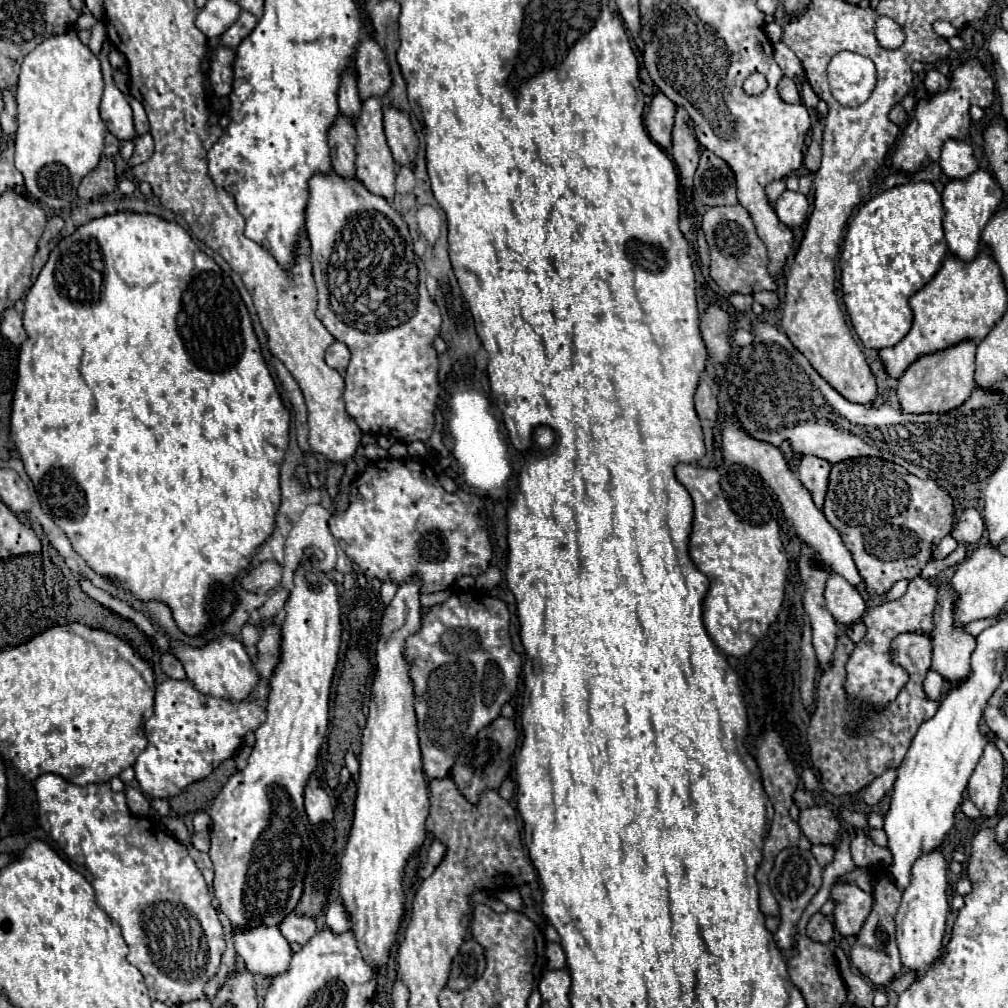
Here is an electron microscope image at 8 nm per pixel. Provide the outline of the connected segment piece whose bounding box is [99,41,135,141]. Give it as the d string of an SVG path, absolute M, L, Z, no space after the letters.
M105 41L99 53L99 61L101 61L103 77L105 77L105 93L103 93L99 111L101 111L101 119L107 125L107 131L113 133L119 141L129 141L135 135L133 113L127 99L113 83L113 67L109 65L109 59L107 59L109 51L111 51L111 45L109 41Z

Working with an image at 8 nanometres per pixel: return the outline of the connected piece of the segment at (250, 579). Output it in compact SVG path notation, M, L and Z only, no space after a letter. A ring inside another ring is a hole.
M265 561L259 567L251 569L241 579L241 587L249 593L269 593L281 581L281 567L275 561Z

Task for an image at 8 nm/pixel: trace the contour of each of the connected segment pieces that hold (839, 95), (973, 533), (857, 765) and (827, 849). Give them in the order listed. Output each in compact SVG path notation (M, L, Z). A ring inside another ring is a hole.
M841 51L829 63L829 79L837 81L829 83L833 97L845 107L857 107L871 95L877 73L871 59L851 51Z
M965 509L959 521L955 523L951 535L959 543L977 543L983 537L983 531L985 531L985 523L981 513L977 509Z
M903 633L899 637L895 637L891 641L891 659L895 661L895 665L903 667L909 673L909 681L907 685L901 689L901 693L897 695L895 701L883 705L881 711L877 711L869 701L851 701L847 697L845 691L845 663L849 659L849 655L853 653L855 643L847 637L841 635L837 639L837 649L835 649L835 657L833 657L833 667L829 671L821 673L819 685L817 685L817 707L815 713L811 717L811 725L809 725L809 733L807 733L807 741L809 741L809 751L811 751L811 761L813 767L821 773L821 783L825 785L825 789L833 795L853 795L859 793L861 789L865 789L875 777L883 775L887 769L897 769L911 745L911 737L915 737L919 725L927 719L931 719L937 709L939 709L939 701L933 701L925 695L923 691L923 681L931 669L931 639L927 635L921 633Z
M813 845L813 847L811 847L811 853L813 853L815 859L819 861L819 865L825 867L825 865L829 865L829 863L833 861L833 857L835 857L835 847L831 847L831 845Z

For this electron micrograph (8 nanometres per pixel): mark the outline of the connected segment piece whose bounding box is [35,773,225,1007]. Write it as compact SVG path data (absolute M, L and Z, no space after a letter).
M43 773L35 781L41 825L49 831L63 853L77 865L87 867L93 873L93 889L97 905L119 923L123 939L129 945L127 961L135 965L149 989L151 1001L165 1005L181 1005L195 999L203 999L205 983L217 973L221 955L225 951L223 927L217 919L217 911L211 907L209 893L201 871L191 859L189 851L167 835L159 825L145 817L129 813L125 793L117 793L109 783L89 783L85 787L69 783L67 779Z

